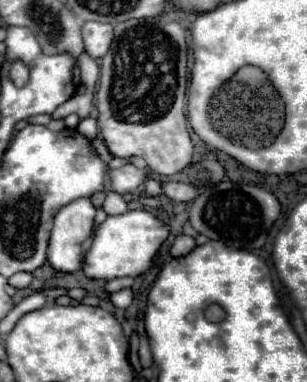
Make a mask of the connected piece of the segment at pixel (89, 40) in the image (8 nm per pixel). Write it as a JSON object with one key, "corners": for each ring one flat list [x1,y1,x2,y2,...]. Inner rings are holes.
{"corners":[[89,21,83,25,83,41,85,41,85,51,93,57,99,59,107,53,107,47,111,45,113,39,113,25,109,23,95,23]]}

